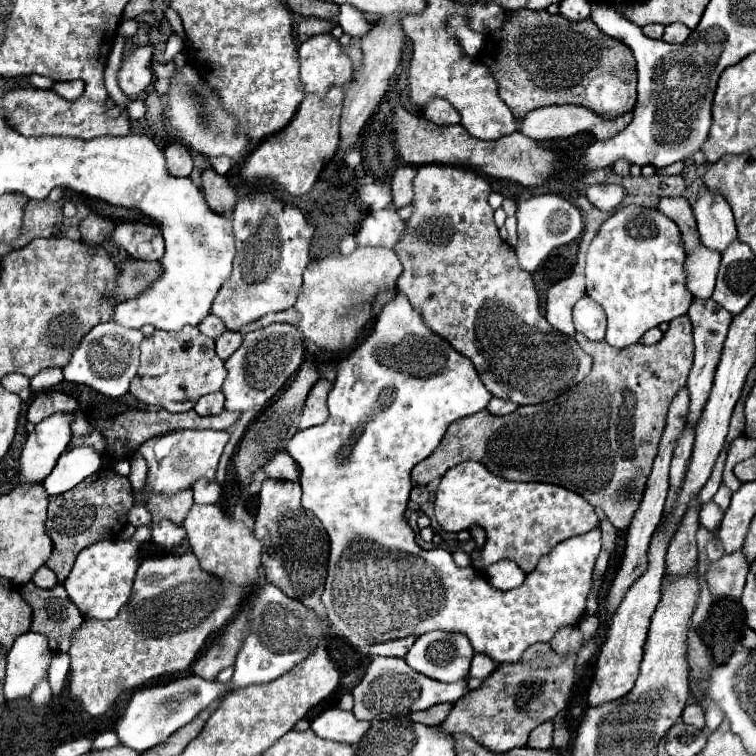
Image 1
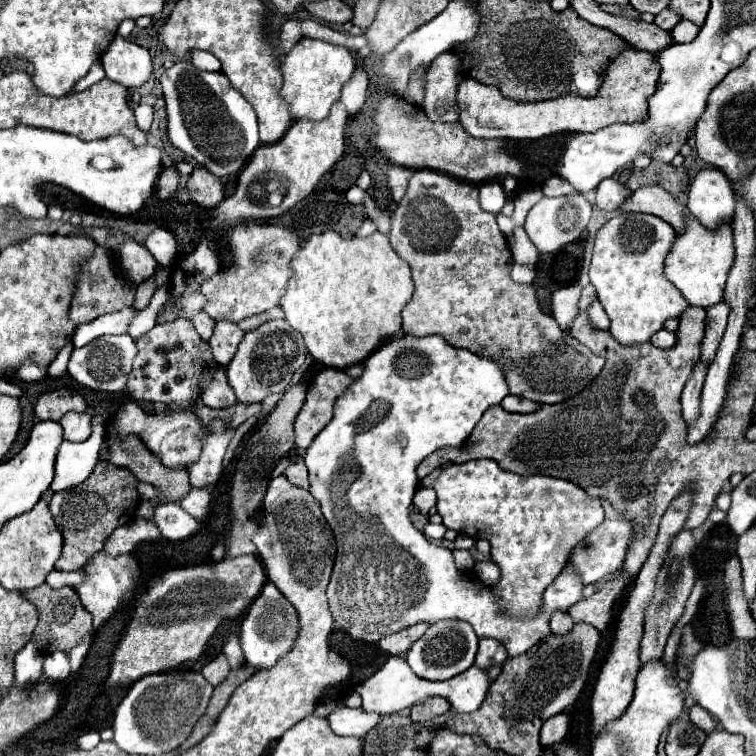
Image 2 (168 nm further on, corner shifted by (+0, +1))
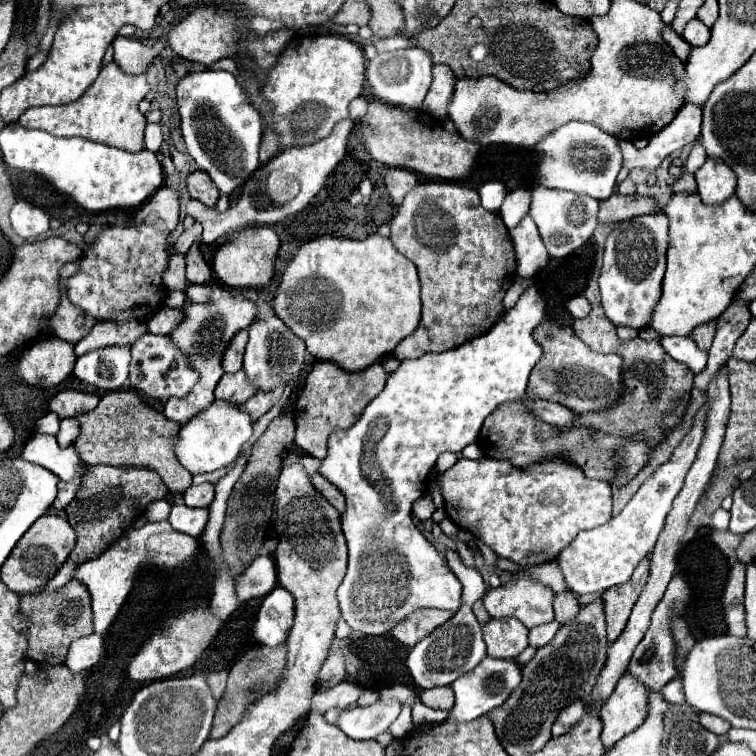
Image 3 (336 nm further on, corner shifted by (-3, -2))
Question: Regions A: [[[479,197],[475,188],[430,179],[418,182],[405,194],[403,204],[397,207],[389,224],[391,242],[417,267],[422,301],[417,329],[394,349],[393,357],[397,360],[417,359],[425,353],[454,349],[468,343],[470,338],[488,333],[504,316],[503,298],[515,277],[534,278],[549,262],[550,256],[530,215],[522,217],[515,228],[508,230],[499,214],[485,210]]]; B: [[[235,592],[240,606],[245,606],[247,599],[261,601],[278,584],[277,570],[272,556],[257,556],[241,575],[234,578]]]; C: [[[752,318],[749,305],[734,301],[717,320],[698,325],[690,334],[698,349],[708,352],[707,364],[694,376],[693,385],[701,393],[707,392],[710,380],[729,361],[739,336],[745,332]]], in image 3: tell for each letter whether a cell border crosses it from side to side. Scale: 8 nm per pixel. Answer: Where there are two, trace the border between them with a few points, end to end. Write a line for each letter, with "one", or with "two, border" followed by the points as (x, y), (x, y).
A: two, border (509, 230), (516, 258), (515, 272), (517, 274)
B: one
C: two, border (716, 320), (714, 335), (708, 351)

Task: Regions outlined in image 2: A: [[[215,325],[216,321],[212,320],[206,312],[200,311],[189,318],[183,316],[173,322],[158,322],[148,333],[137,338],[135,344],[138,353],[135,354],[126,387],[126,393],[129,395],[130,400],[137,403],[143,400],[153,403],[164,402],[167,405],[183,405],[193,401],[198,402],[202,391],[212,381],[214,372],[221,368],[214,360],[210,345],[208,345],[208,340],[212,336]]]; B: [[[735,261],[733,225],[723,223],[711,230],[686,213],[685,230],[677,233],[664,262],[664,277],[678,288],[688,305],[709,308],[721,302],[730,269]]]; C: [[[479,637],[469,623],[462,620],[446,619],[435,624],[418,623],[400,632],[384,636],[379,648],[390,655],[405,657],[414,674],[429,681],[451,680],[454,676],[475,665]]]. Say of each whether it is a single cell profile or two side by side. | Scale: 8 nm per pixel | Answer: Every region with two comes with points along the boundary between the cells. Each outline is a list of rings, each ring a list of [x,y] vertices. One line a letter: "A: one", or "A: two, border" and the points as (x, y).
A: two, border (187, 318), (197, 333), (207, 342)
B: one
C: two, border (431, 625), (409, 647), (404, 655)

